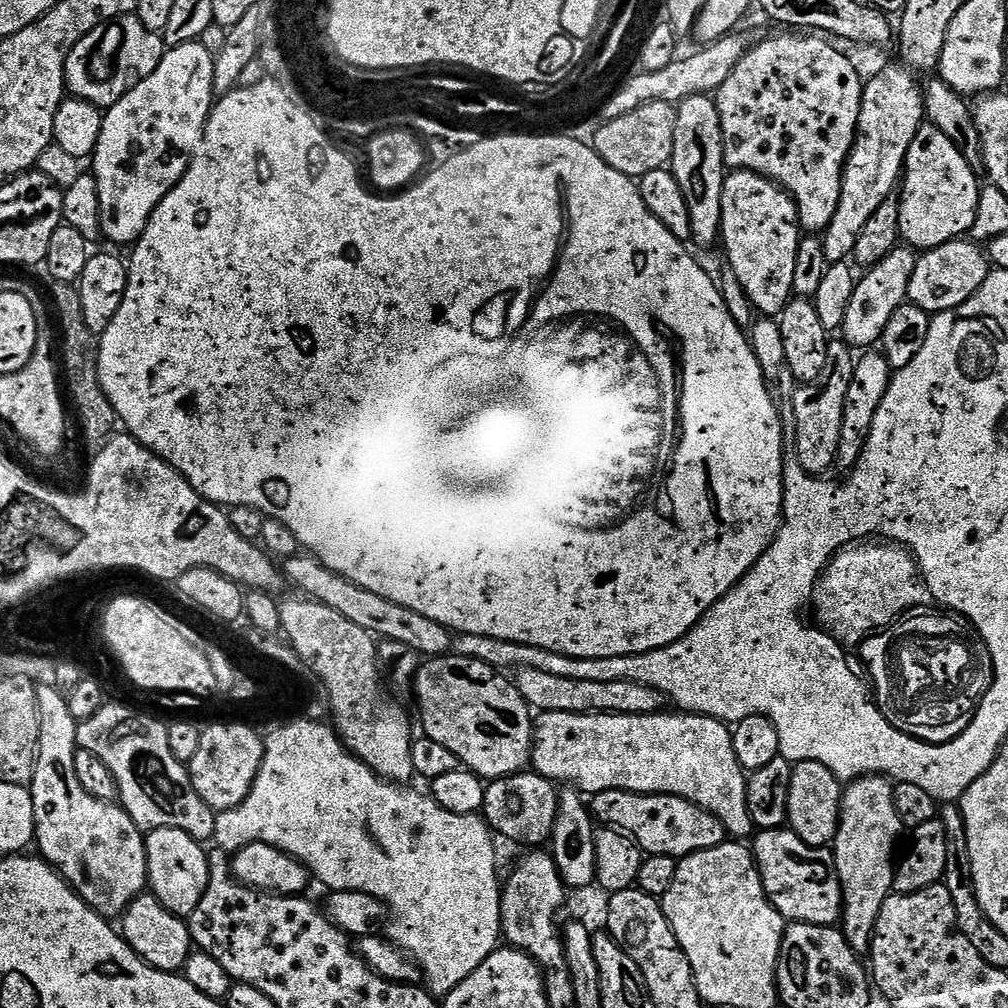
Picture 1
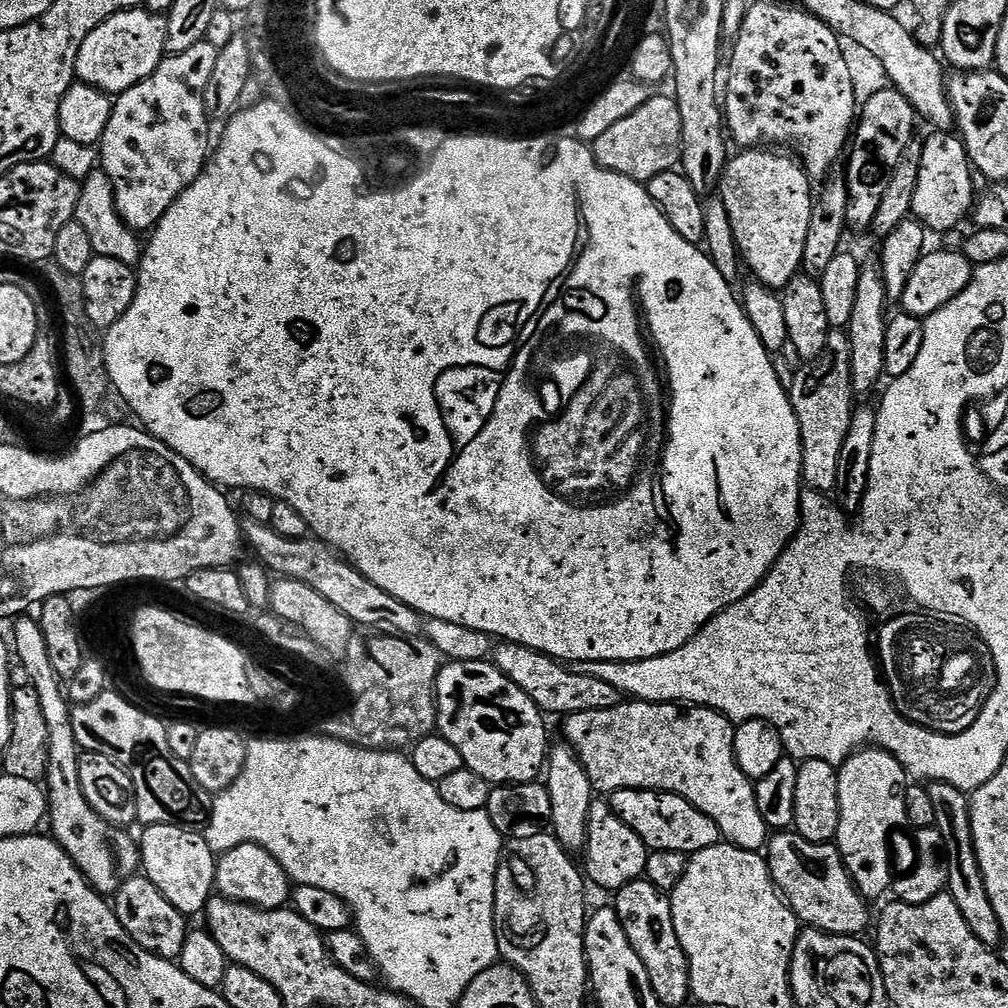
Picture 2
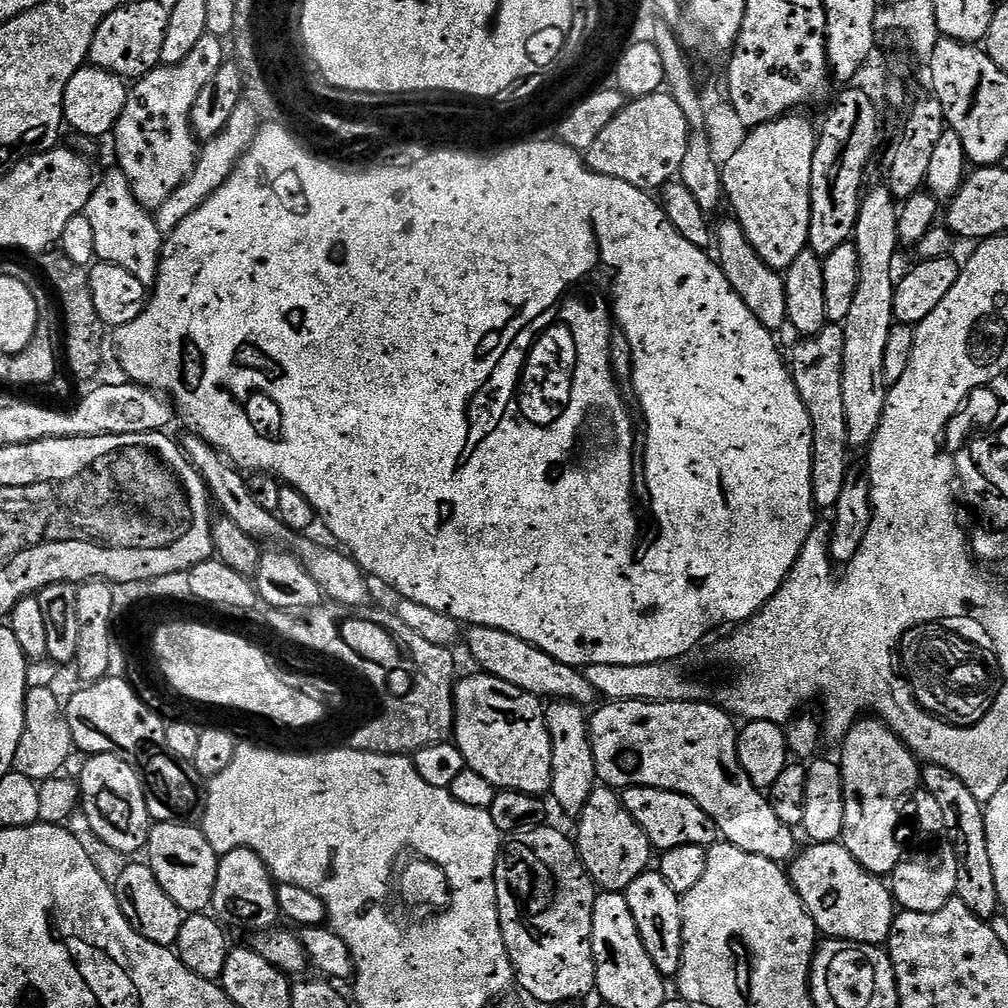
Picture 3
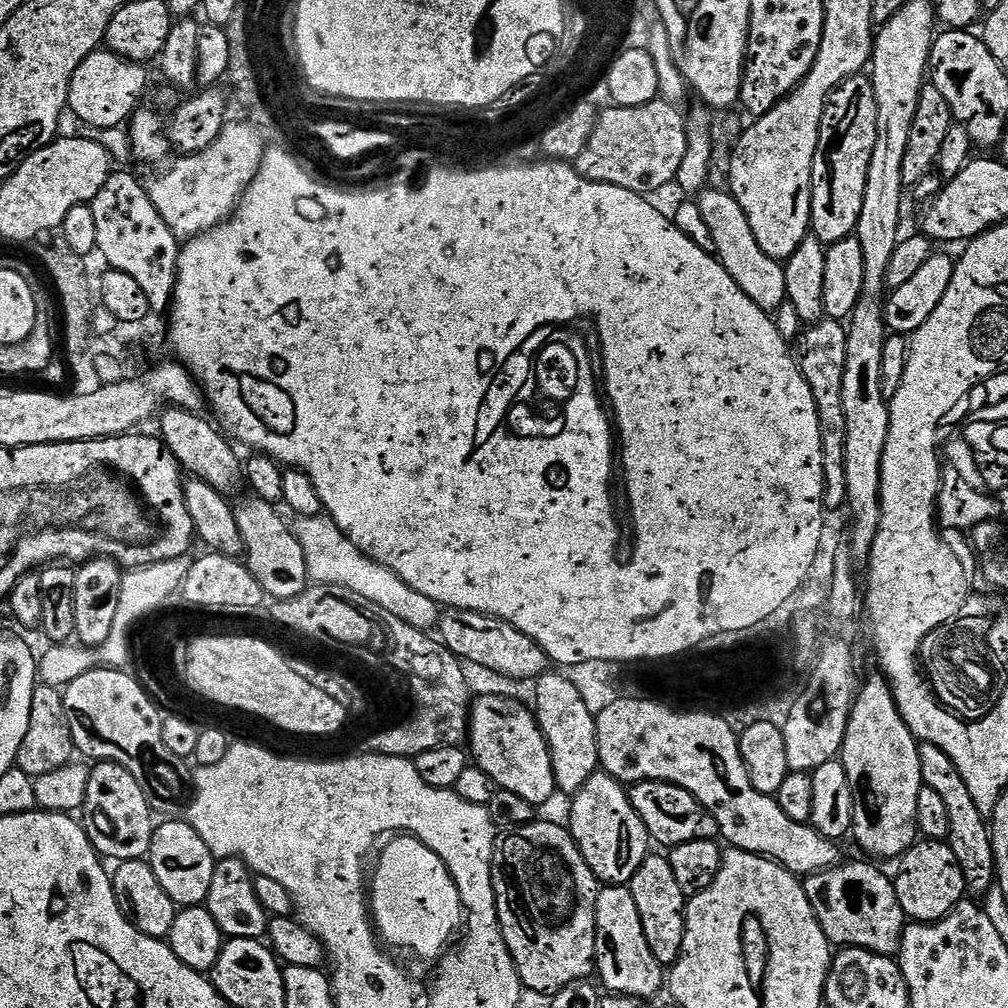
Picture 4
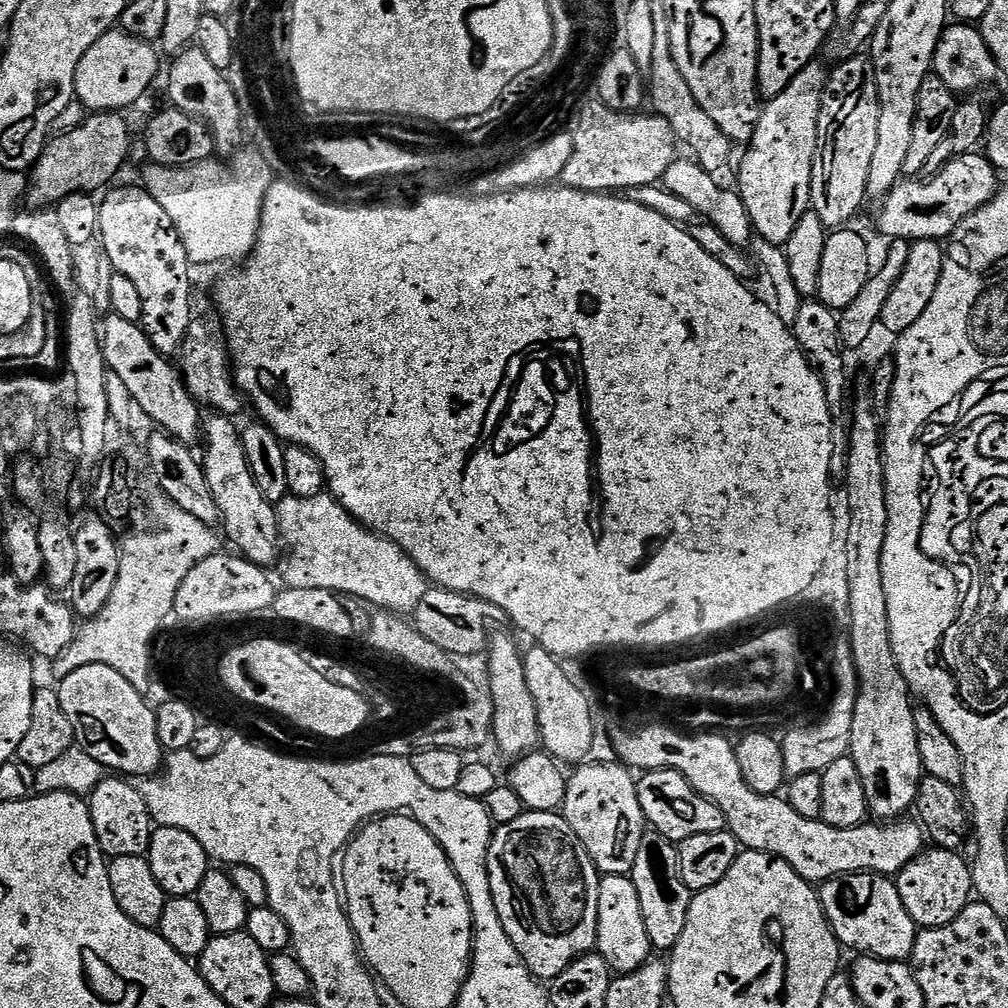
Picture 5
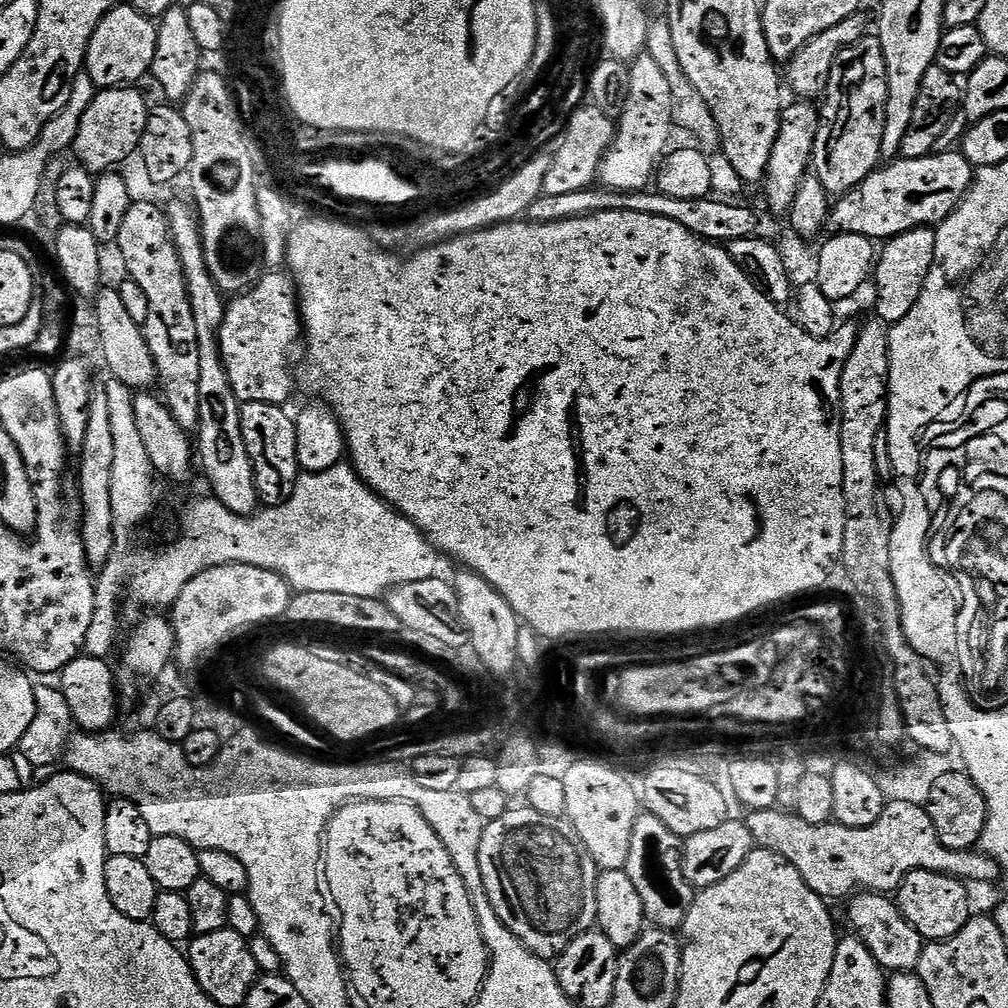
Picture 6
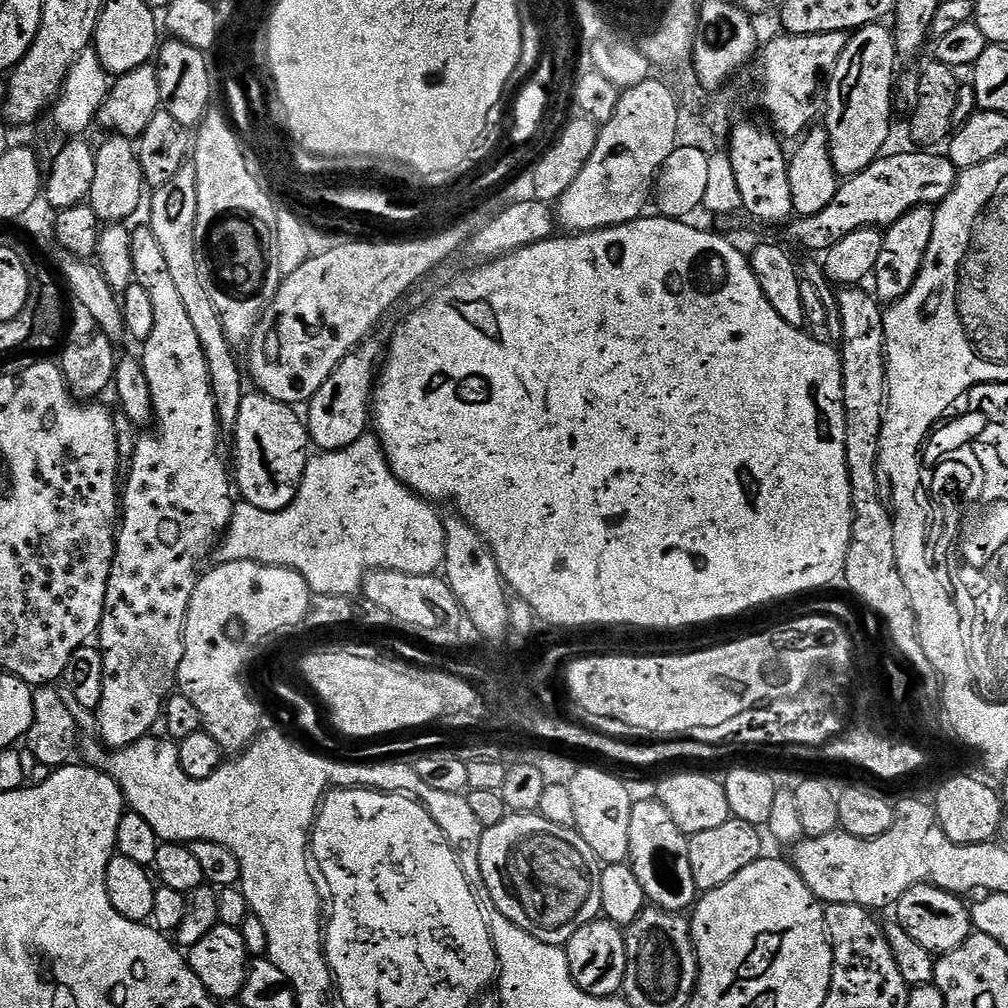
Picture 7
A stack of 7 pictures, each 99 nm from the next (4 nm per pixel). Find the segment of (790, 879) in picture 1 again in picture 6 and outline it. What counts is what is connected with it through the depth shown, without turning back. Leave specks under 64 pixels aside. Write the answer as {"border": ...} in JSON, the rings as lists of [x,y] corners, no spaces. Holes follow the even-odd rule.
{"border":[[[861,890],[847,904],[848,920],[852,923],[851,931],[859,936],[870,954],[874,954],[881,968],[895,974],[913,971],[918,966],[925,941],[918,934],[918,930],[914,930],[914,926],[906,922],[906,918],[900,913],[900,905],[891,895]]]}

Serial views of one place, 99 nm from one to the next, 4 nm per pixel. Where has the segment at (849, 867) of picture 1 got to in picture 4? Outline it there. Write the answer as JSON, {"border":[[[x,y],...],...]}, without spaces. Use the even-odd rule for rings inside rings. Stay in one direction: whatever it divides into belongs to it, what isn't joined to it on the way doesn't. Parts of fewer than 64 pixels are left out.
{"border":[[[879,675],[872,676],[859,685],[852,702],[852,712],[848,715],[848,725],[838,757],[850,778],[852,791],[852,831],[851,839],[860,843],[864,852],[872,856],[893,856],[899,858],[917,843],[918,794],[924,787],[922,766],[920,765],[920,744],[916,735],[906,726],[902,714],[892,697],[893,689]]]}

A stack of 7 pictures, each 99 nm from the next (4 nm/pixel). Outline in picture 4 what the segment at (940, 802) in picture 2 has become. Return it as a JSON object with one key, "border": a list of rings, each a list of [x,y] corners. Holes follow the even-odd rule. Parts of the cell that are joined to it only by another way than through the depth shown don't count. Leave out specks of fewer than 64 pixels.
{"border":[[[920,744],[920,765],[924,787],[935,790],[950,813],[950,834],[946,842],[952,847],[962,866],[965,889],[971,895],[973,892],[976,898],[983,897],[996,880],[996,859],[992,853],[989,821],[978,810],[978,806],[974,806],[974,798],[970,798],[970,786],[962,782],[962,774],[958,774],[958,766],[954,766],[952,759],[942,750],[938,750],[938,746]]]}

